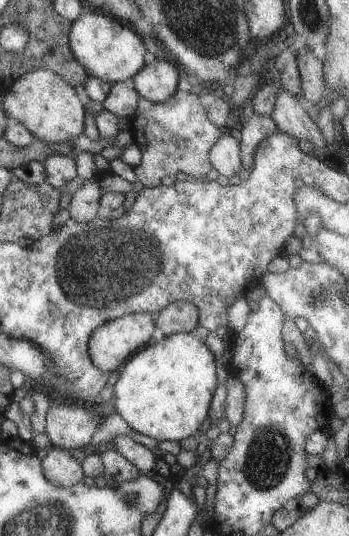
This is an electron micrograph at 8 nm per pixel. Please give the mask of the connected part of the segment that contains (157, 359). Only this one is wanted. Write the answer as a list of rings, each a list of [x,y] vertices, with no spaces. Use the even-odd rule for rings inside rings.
[[[176,333],[168,337],[163,337],[162,340],[152,344],[151,346],[146,346],[142,348],[140,352],[136,352],[132,358],[128,358],[126,363],[122,366],[120,371],[120,376],[114,385],[114,396],[112,402],[114,403],[114,408],[116,414],[128,424],[129,428],[132,428],[135,432],[151,437],[152,439],[160,441],[174,441],[178,442],[184,440],[184,438],[192,435],[198,429],[198,426],[206,419],[208,415],[208,409],[210,402],[212,400],[212,395],[216,387],[216,372],[215,372],[215,359],[210,353],[210,350],[205,346],[204,342],[199,342],[194,334],[191,333]]]

